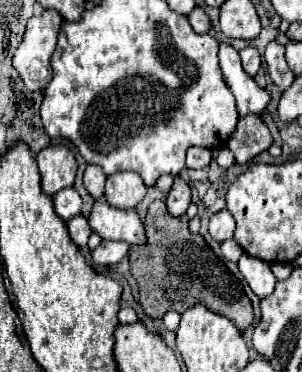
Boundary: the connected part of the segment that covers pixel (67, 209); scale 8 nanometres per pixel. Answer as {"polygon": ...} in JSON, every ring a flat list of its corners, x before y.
{"polygon":[[67,187,67,189,61,189,59,193,55,193,53,203,55,203,55,213,63,221,69,221,71,217,81,213,81,197,73,187]]}

